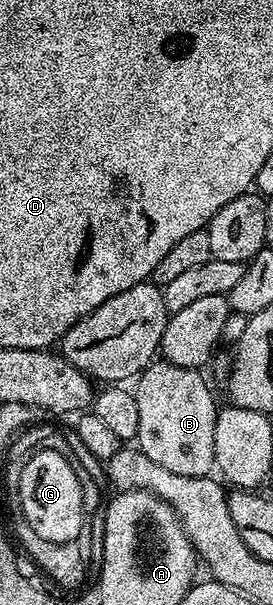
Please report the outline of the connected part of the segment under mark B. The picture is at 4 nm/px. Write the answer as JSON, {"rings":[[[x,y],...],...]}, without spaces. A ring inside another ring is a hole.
{"rings":[[[163,359],[153,360],[147,369],[139,374],[134,385],[138,403],[138,435],[135,444],[154,463],[174,471],[174,475],[209,476],[216,469],[214,455],[214,427],[218,403],[212,398],[212,389],[204,382],[205,374],[198,369],[178,367]]]}

